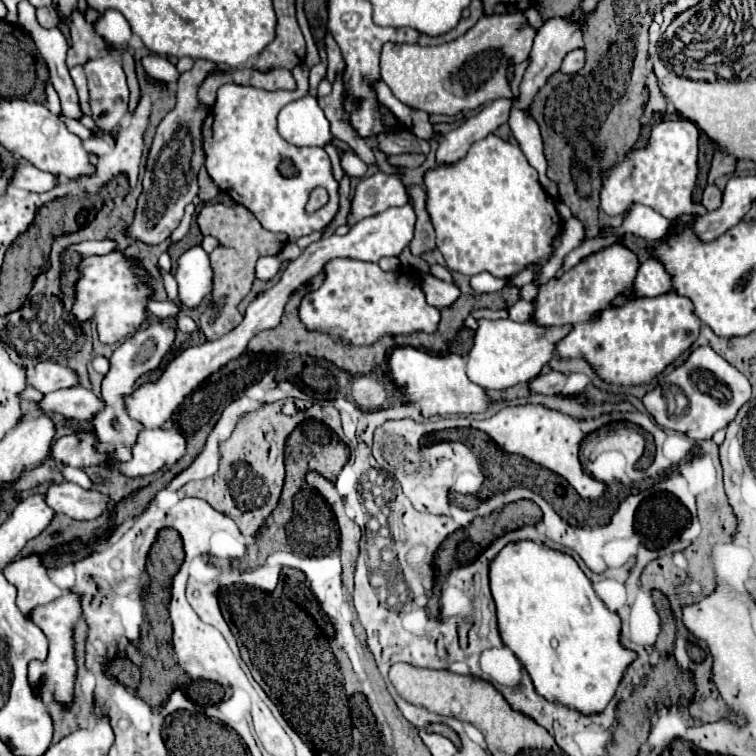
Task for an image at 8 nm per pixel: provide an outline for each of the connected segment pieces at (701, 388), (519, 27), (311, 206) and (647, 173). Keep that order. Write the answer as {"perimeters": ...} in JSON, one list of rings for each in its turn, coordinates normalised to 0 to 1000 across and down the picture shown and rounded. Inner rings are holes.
{"perimeters":[[[[921,460],[910,479],[892,487],[886,497],[878,497],[878,511],[868,511],[852,524],[854,542],[865,556],[884,569],[910,574],[915,582],[939,582],[944,571],[960,566],[976,548],[976,542],[992,529],[992,505],[971,484],[966,484],[942,460]]],[[[690,16],[680,19],[653,19],[653,21],[638,21],[614,48],[587,56],[582,61],[553,61],[553,58],[508,58],[505,74],[503,74],[503,95],[505,106],[516,114],[521,127],[550,146],[561,146],[566,151],[590,151],[601,153],[611,146],[630,146],[656,130],[677,127],[675,108],[672,108],[672,74],[675,85],[683,87],[693,82],[701,71],[704,53],[709,48],[709,37],[698,32],[698,24]],[[640,66],[664,66],[664,87],[651,98],[646,108],[640,108],[632,119],[624,119],[614,127],[601,127],[595,119],[587,116],[587,108],[598,103],[606,90],[622,77]]],[[[418,249],[413,257],[410,257],[410,265],[407,265],[407,280],[415,280],[415,278],[421,278],[421,275],[426,275],[429,270],[434,267],[434,259],[431,259],[431,251],[426,251],[426,249]]],[[[907,156],[868,164],[852,198],[833,198],[823,214],[799,230],[794,251],[796,278],[804,286],[817,286],[825,283],[836,267],[844,267],[865,275],[884,291],[894,291],[905,282],[931,284],[931,272],[915,265],[923,233],[923,183],[923,167]]]]}

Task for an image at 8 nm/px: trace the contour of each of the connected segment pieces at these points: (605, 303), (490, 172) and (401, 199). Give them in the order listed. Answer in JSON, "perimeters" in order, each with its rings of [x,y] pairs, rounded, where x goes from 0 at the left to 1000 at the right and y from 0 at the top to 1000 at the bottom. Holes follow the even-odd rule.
{"perimeters":[[[[812,323],[812,325],[799,328],[799,336],[775,339],[759,354],[749,357],[741,368],[730,368],[722,376],[712,378],[712,389],[704,397],[706,402],[704,426],[717,434],[757,431],[754,439],[743,450],[735,452],[735,474],[741,476],[770,474],[786,487],[788,497],[804,508],[854,511],[921,452],[929,426],[918,418],[915,399],[889,386],[881,386],[865,394],[841,392],[839,368],[841,368],[844,354],[847,354],[844,339],[825,323]],[[820,389],[828,392],[828,399],[823,405],[810,405],[812,394]]],[[[646,177],[640,185],[624,190],[619,204],[603,217],[577,217],[561,228],[563,278],[577,304],[577,325],[585,333],[595,357],[608,362],[648,360],[659,368],[677,368],[696,352],[720,352],[733,336],[733,315],[746,304],[746,294],[738,286],[735,267],[714,246],[710,226],[698,216],[685,190],[667,187],[656,177]]],[[[497,228],[495,233],[484,233],[474,241],[458,299],[468,299],[471,294],[497,286],[516,272],[534,272],[537,267],[540,259],[529,233]]]]}

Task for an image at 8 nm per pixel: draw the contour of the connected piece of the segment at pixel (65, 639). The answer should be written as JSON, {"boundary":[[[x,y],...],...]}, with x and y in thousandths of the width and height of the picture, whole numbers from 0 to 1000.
{"boundary":[[[85,783],[69,799],[48,802],[40,815],[40,820],[63,841],[66,860],[61,873],[42,873],[37,878],[37,899],[48,918],[53,918],[58,926],[66,926],[66,923],[74,926],[82,937],[93,937],[98,929],[98,902],[103,892],[98,828],[106,817],[108,817],[108,788],[101,783]]]}

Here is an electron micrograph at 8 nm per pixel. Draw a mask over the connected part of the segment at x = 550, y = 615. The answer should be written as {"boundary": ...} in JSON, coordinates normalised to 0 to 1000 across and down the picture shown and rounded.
{"boundary":[[[701,714],[672,720],[648,746],[648,778],[659,804],[664,847],[698,886],[709,915],[722,926],[759,937],[772,947],[799,942],[844,865],[823,854],[817,812],[807,810],[788,788],[783,770],[762,741]]]}

